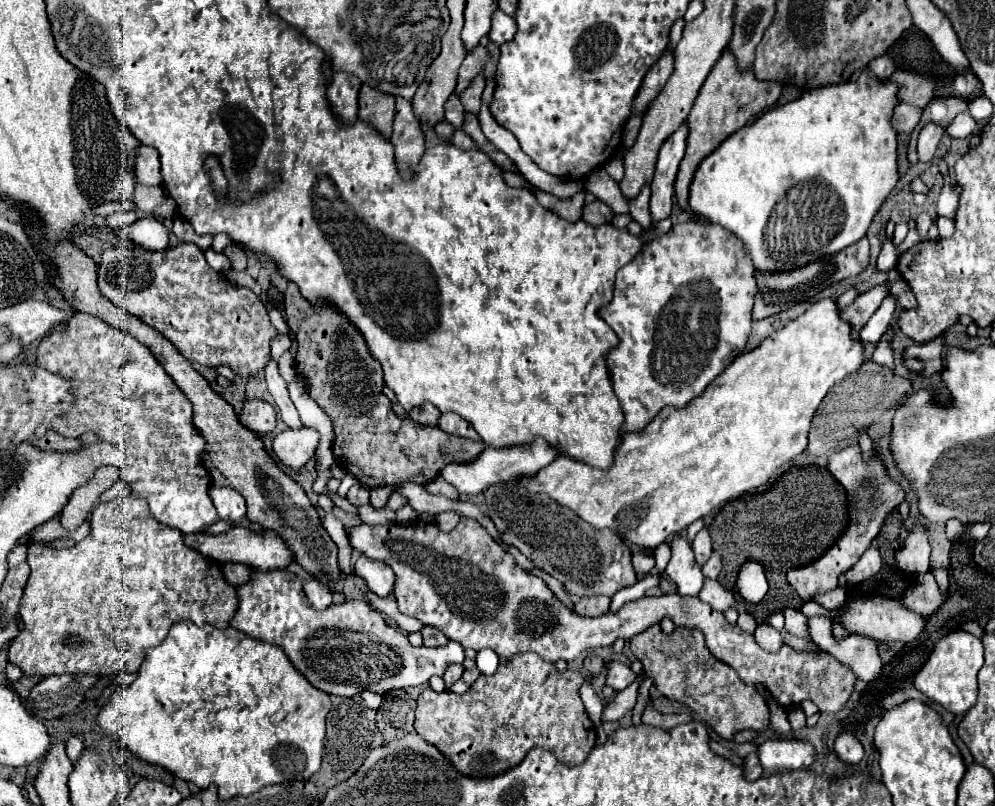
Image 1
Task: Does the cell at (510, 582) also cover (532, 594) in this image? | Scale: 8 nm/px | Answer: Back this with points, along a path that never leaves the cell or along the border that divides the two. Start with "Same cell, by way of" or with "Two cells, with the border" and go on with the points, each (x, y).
Same cell, by way of (515, 580)

